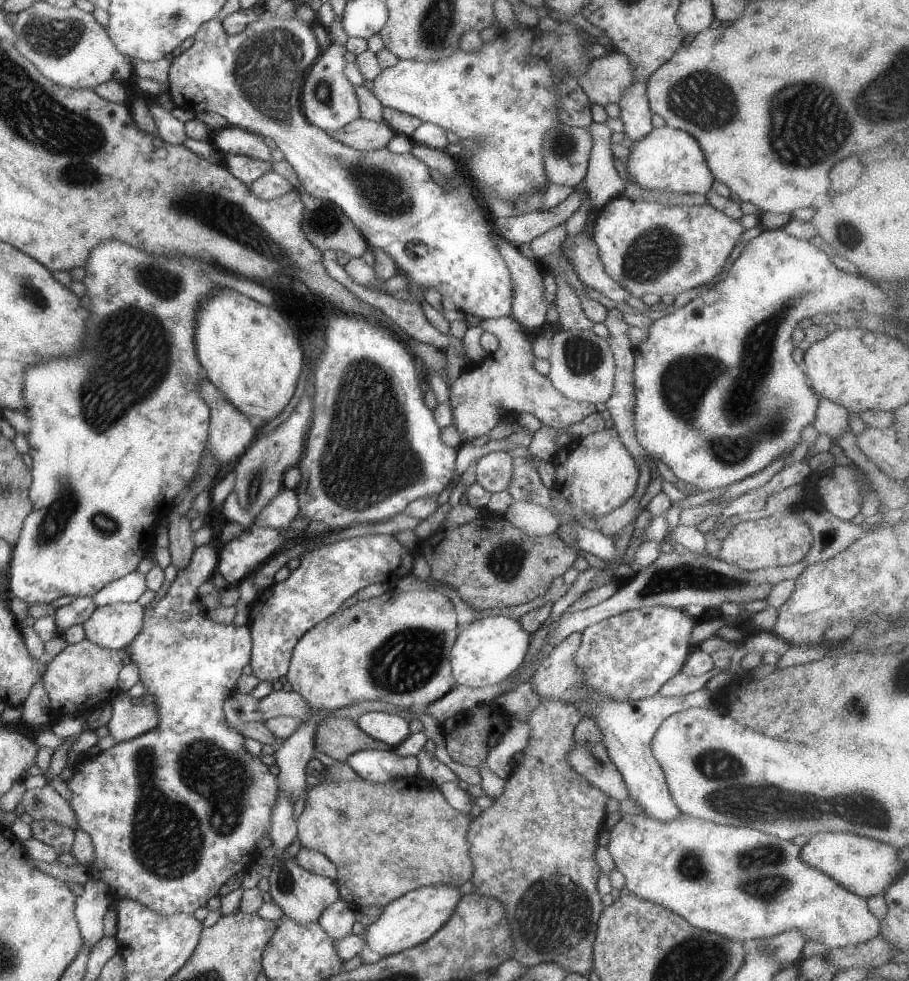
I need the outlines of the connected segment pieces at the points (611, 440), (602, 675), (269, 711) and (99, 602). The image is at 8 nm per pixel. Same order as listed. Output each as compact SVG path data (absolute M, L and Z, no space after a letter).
M604 429L576 439L566 451L566 462L555 467L555 486L566 500L576 504L587 516L595 518L616 510L638 490L638 465L615 429Z
M656 605L626 611L586 628L581 634L582 644L574 654L574 664L582 668L582 676L586 678L584 686L592 690L590 698L610 696L614 700L634 701L654 696L667 680L682 670L690 652L690 634L697 624L697 619L682 609Z
M272 691L268 696L258 701L258 712L264 718L271 719L278 716L291 716L306 720L310 718L312 708L308 706L308 702L294 691Z
M136 568L130 574L106 584L94 596L97 607L118 602L136 602L147 590L146 575L140 574Z

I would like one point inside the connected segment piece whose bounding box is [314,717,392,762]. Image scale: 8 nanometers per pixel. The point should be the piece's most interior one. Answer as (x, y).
(338, 737)

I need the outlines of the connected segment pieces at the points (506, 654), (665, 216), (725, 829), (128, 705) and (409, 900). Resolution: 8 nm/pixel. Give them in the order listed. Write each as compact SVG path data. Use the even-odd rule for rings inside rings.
M489 616L471 622L456 636L451 650L452 674L457 685L478 688L506 680L525 660L530 643L531 634L524 630L519 620Z
M621 195L618 196L618 198L614 198L614 200L610 200L604 208L599 209L598 216L596 217L596 226L594 226L593 239L595 245L598 247L598 254L604 265L606 274L610 276L612 280L615 280L623 289L628 290L633 297L640 299L644 294L657 294L660 297L670 294L673 295L674 298L678 298L682 292L688 292L688 290L694 290L694 288L698 288L698 286L710 284L710 282L722 272L722 268L726 266L726 260L734 256L737 252L737 248L740 246L738 240L744 232L746 232L746 228L740 224L739 219L726 216L726 214L716 210L716 208L710 204L670 206L656 201L632 202L629 198L624 198Z
M643 813L634 815L624 814L621 816L618 823L612 826L609 830L609 834L610 842L608 842L607 846L608 852L610 852L618 872L624 875L626 888L628 888L632 894L638 896L638 898L642 898L642 900L650 900L650 902L654 902L654 904L659 904L679 914L686 922L694 926L694 928L708 930L708 932L720 934L724 936L724 938L742 942L753 939L760 940L760 938L770 938L788 930L800 929L804 932L804 938L806 938L806 940L822 942L822 944L827 946L830 950L846 948L847 946L855 947L857 944L862 944L862 942L870 942L872 938L876 938L876 936L881 934L881 920L870 912L867 899L857 894L852 894L852 892L848 892L848 890L844 890L838 882L827 877L826 874L822 874L820 870L816 870L812 868L812 866L804 864L800 858L801 848L792 843L791 840L782 840L748 827L724 826L714 822L708 822L707 820L702 820L702 818L691 817L684 813L681 813L678 818L674 818L672 822L658 822L658 820L648 818L648 816Z
M120 691L112 702L112 718L107 727L114 740L124 742L140 736L154 728L160 718L156 708L134 705L132 697L126 691Z
M444 884L428 885L403 894L398 900L390 902L386 908L382 909L382 914L378 916L376 922L364 928L364 934L361 937L366 942L365 947L386 957L424 942L450 920L450 916L454 914L454 908L458 906L462 897L458 887L444 886Z

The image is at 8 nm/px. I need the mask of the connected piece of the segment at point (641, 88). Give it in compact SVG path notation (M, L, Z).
M636 82L626 90L619 103L622 110L620 119L624 126L623 132L633 144L642 141L642 138L653 130L651 122L653 113L649 108L646 93L647 82Z

